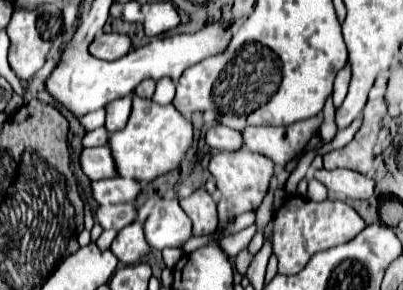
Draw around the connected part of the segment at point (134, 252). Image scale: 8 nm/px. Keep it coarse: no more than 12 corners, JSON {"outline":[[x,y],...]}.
{"outline":[[139,221],[119,231],[111,243],[123,265],[147,259],[151,247]]}

